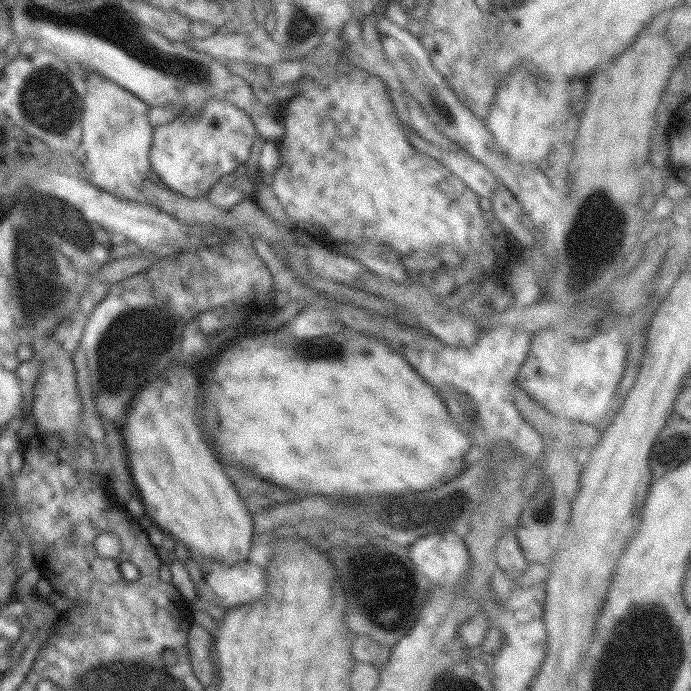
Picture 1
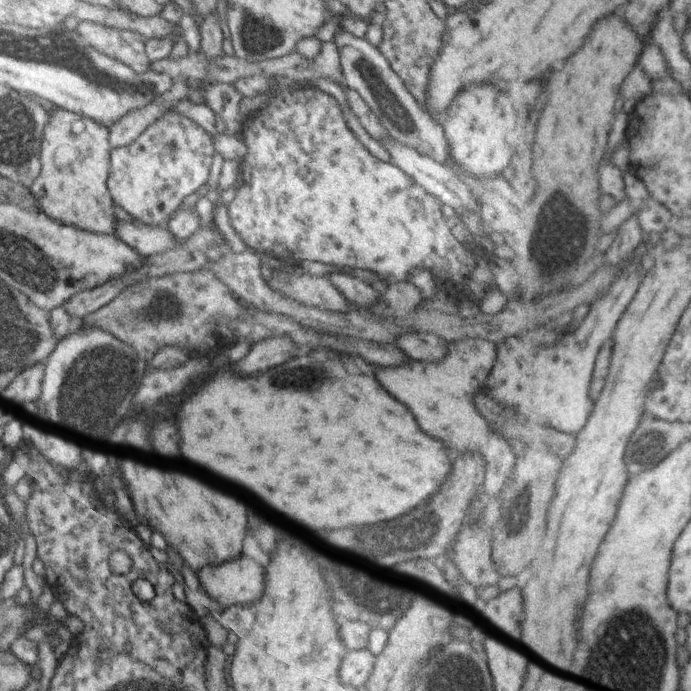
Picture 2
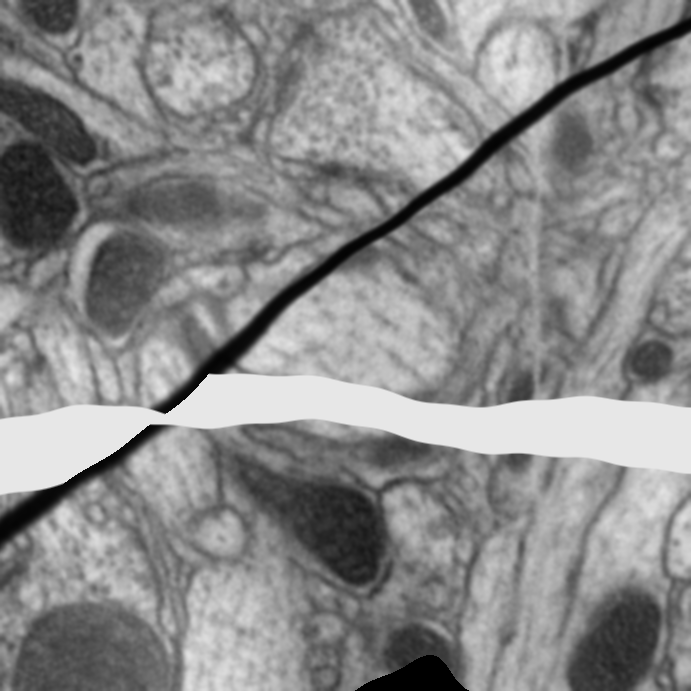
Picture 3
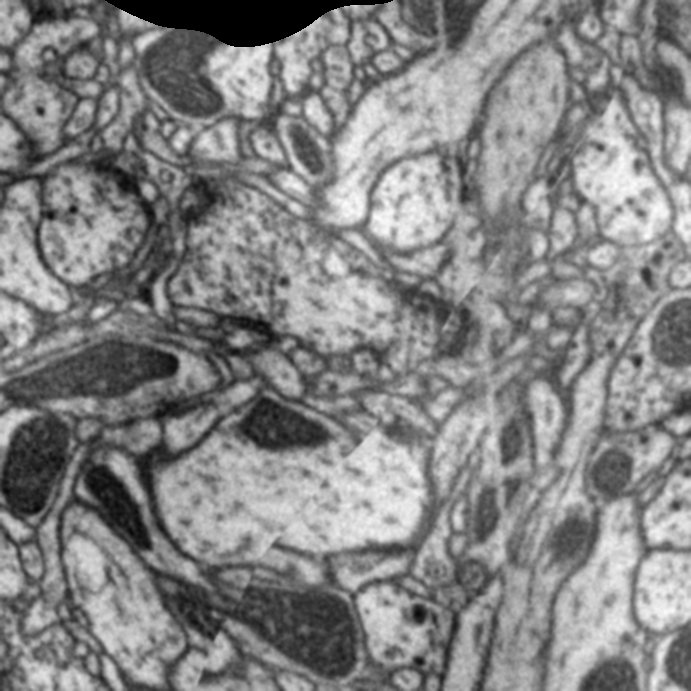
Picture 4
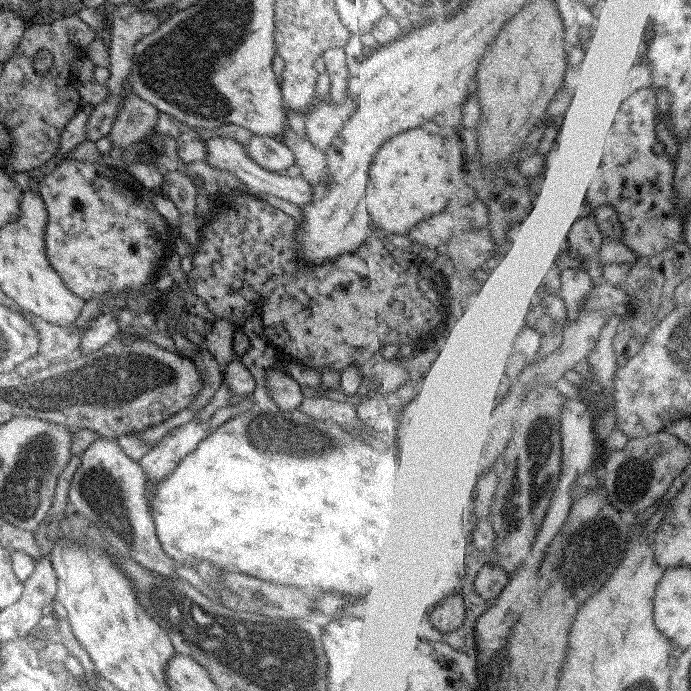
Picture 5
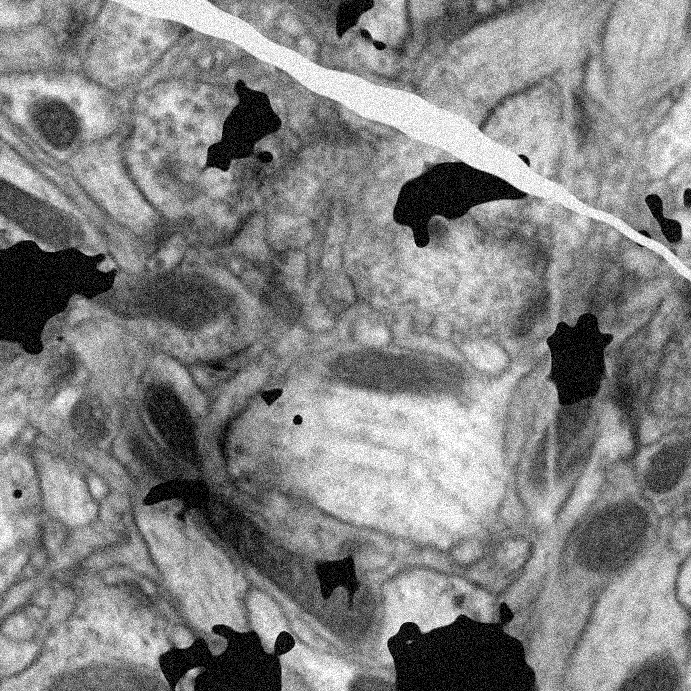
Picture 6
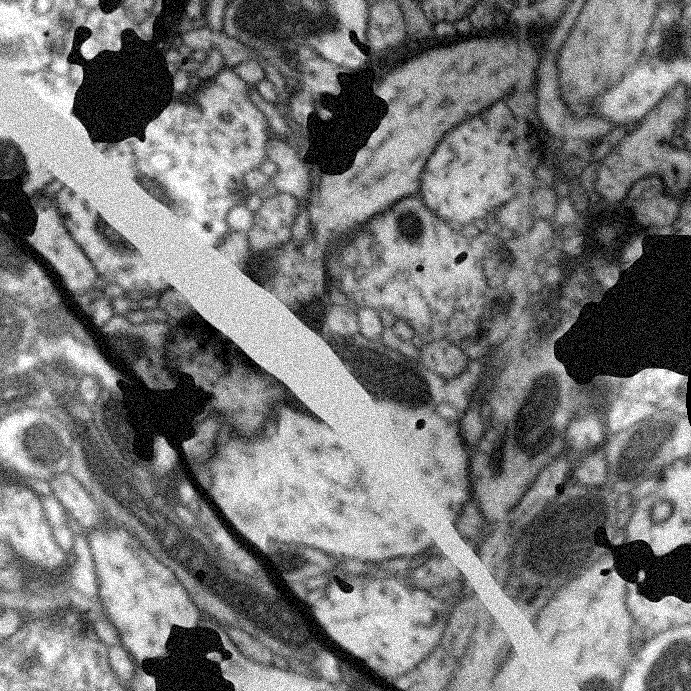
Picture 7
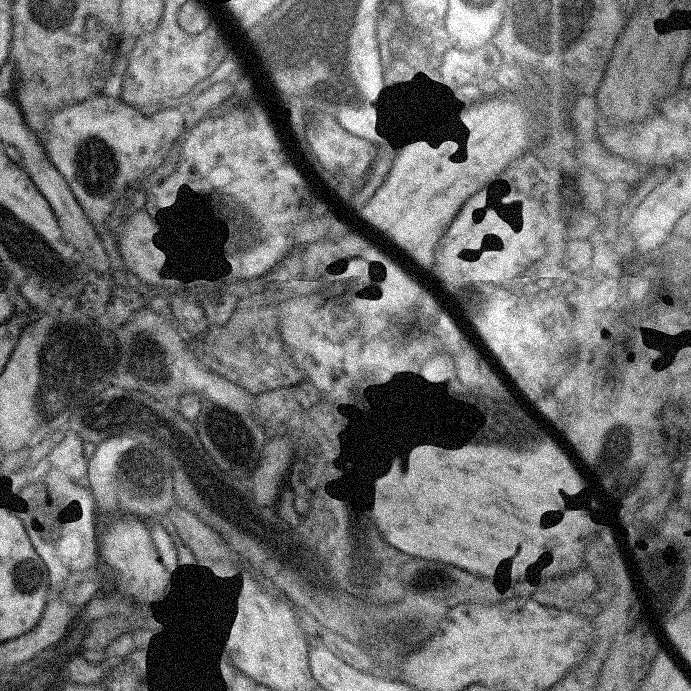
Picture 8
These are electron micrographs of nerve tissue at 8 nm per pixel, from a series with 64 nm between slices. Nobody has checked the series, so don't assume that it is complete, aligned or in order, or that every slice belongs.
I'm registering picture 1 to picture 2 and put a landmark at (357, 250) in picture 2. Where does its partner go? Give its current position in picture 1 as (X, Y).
(393, 238)

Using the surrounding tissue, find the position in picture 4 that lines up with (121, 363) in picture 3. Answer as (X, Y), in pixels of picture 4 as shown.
(43, 534)

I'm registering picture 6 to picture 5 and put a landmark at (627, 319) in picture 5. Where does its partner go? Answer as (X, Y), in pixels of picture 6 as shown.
(684, 294)

